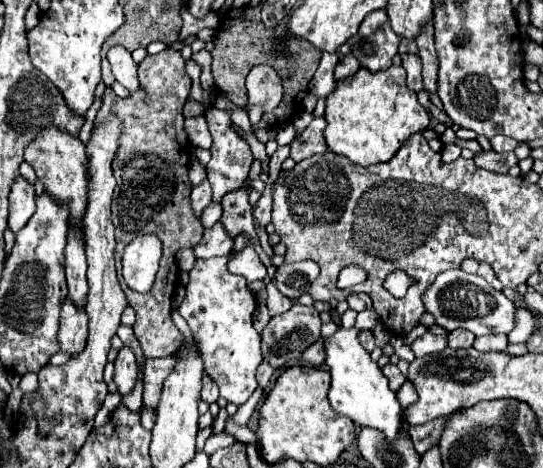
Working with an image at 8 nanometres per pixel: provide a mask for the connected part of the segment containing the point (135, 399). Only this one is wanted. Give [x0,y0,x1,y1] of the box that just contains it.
[122,372,143,412]

